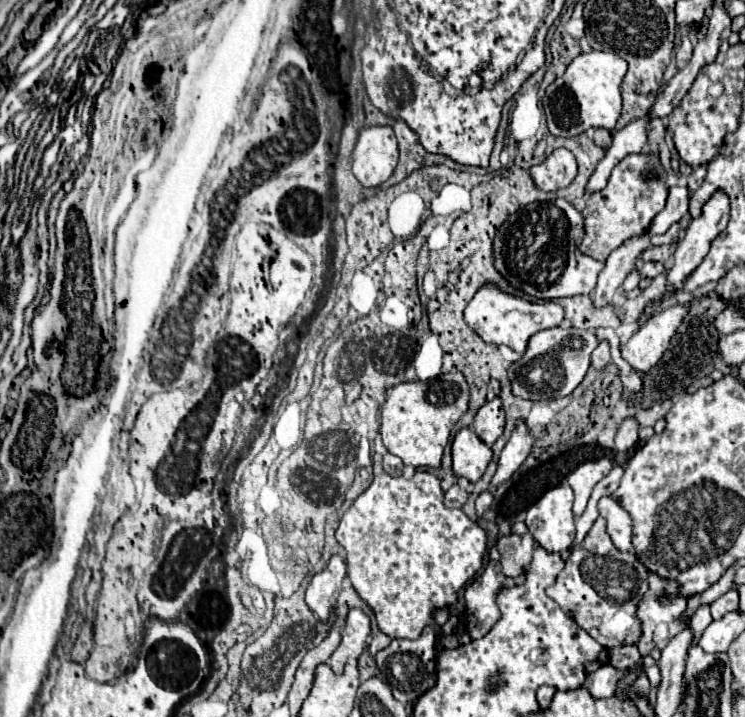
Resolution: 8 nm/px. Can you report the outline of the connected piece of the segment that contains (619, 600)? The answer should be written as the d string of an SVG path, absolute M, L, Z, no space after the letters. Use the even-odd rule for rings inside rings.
M602 517L596 519L586 539L574 547L564 571L548 589L548 595L566 611L566 615L606 649L638 645L642 621L638 619L636 611L644 593L648 593L646 567L636 559L634 553L618 551L612 545L606 533L606 521L602 521Z

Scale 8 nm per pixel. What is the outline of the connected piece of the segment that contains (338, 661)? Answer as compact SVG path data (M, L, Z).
M352 609L346 617L346 625L342 631L342 641L338 649L328 659L328 665L334 673L342 673L344 665L350 659L358 659L366 647L366 639L370 637L370 617L362 609Z

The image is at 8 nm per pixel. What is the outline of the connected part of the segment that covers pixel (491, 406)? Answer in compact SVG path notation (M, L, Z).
M496 397L482 405L474 417L474 431L490 447L504 431L504 409L502 401Z

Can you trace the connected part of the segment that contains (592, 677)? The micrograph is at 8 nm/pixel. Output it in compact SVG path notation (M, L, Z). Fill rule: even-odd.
M602 665L600 669L586 675L584 687L592 693L592 697L612 697L616 691L616 681L626 671L618 671L612 665Z

